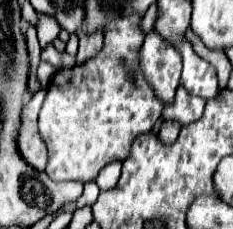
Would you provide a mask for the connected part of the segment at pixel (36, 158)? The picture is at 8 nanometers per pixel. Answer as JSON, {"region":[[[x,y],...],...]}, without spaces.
{"region":[[[45,87],[41,91],[37,91],[29,103],[23,107],[23,117],[21,117],[21,127],[19,127],[19,137],[17,137],[17,145],[19,145],[19,155],[29,161],[31,167],[43,171],[47,165],[47,147],[37,131],[37,115],[39,109],[43,105],[45,99]]]}

